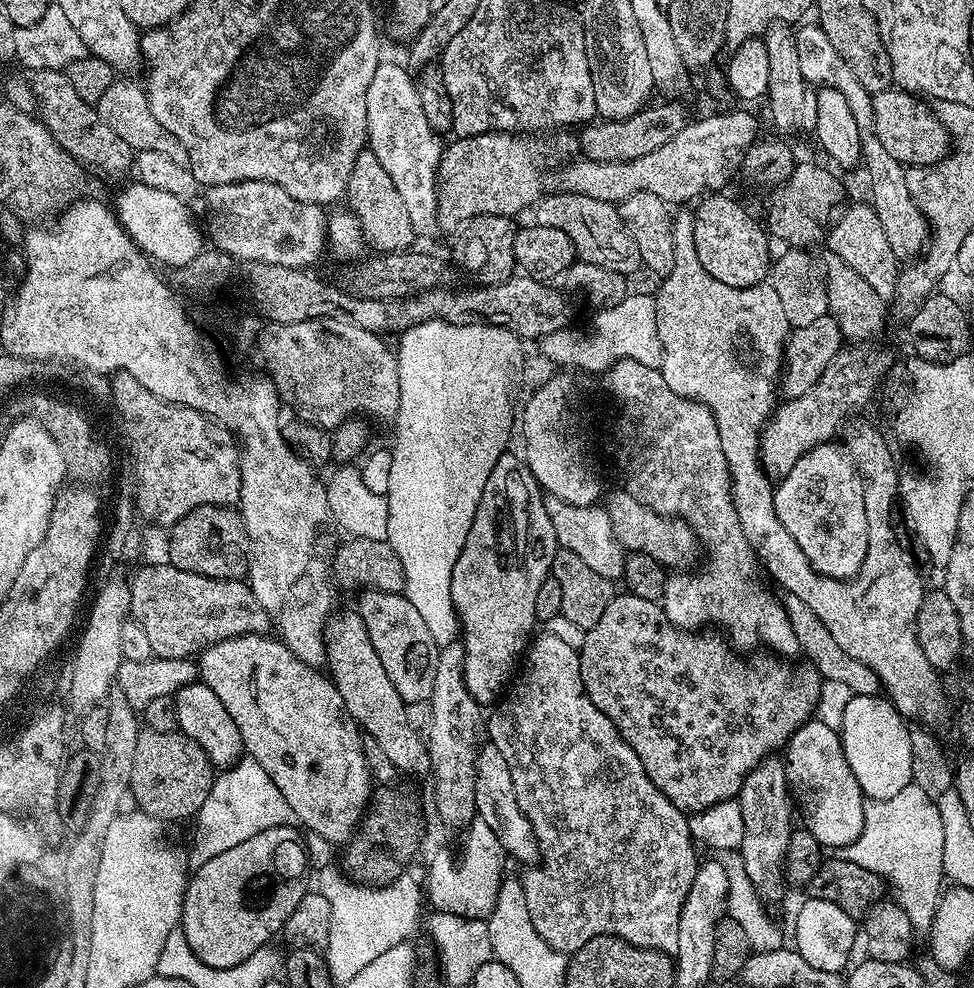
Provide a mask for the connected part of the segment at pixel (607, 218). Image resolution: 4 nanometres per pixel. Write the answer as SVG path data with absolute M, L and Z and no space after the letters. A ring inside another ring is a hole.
M553 191L553 196L545 195L534 205L535 223L542 226L554 226L554 230L562 230L566 238L574 246L577 257L586 263L617 271L618 274L631 277L631 272L641 271L640 255L634 238L630 238L630 230L620 217L620 209L610 202L602 202L602 198L588 198L586 194Z

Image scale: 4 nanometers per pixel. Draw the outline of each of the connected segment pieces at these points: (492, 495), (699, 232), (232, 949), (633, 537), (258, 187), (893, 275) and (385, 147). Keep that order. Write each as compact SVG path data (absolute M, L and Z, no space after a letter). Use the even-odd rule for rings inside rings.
M509 450L501 454L498 462L494 462L494 470L490 470L490 478L486 478L486 490L482 490L470 534L466 534L466 546L462 546L458 562L454 562L454 574L450 582L456 617L460 619L466 690L481 706L495 705L498 700L496 691L504 683L507 685L517 671L518 661L533 635L532 627L538 624L534 614L538 586L542 586L544 579L551 573L558 547L554 526L544 505L545 493L527 463L517 453L516 457L514 452Z
M708 194L695 205L692 225L694 226L694 250L698 254L698 262L702 262L702 270L710 274L718 282L726 282L735 288L749 288L752 284L761 283L770 272L770 256L768 260L767 231L736 200L724 196L728 194Z
M274 826L270 830L262 830L262 834L254 834L254 838L246 838L246 842L238 842L238 846L230 846L230 850L222 850L218 858L210 858L191 873L184 889L184 905L180 911L178 927L186 934L186 942L190 942L190 950L206 966L211 968L233 968L254 950L265 947L271 936L280 936L284 923L294 914L294 906L309 891L310 884L304 881L308 872L308 852L300 841L296 828Z
M617 490L610 493L606 511L616 541L628 552L645 552L659 564L668 568L674 566L676 568L673 569L676 570L689 569L686 567L695 562L696 555L701 555L702 545L685 520L658 514L642 502L638 502L638 498L634 498L626 491Z
M239 180L214 184L207 189L207 235L217 249L240 260L256 260L257 265L277 264L287 268L307 269L326 248L326 213L318 204L290 198L282 186L269 180Z
M868 202L852 204L844 213L842 212L831 221L827 229L827 251L842 258L842 262L846 262L846 266L850 266L850 270L855 270L861 278L866 278L866 282L870 282L870 287L884 301L891 301L896 295L896 284L900 281L901 265L894 250L890 250L890 241L886 238L886 230L882 230L878 214Z
M384 60L375 68L374 78L370 78L370 90L366 90L366 126L368 127L367 143L371 151L378 154L390 178L394 178L394 182L400 188L414 230L417 234L430 231L437 223L436 174L440 166L442 143L440 144L441 137L432 129L430 122L426 122L426 114L422 114L413 73L405 65L400 66Z

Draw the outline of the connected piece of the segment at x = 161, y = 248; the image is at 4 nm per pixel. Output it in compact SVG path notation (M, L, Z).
M139 182L122 189L114 203L117 220L144 254L168 268L188 265L204 250L203 231L198 230L188 210L189 205L164 190L155 190Z

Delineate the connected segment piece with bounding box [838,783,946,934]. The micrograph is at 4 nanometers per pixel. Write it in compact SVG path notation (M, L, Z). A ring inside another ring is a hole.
M916 783L906 785L902 790L898 790L898 794L894 794L894 798L886 798L885 800L873 800L867 805L866 815L864 818L864 825L860 828L860 834L852 844L839 849L838 856L841 860L849 860L858 866L862 866L866 870L870 870L874 874L881 876L884 879L885 885L889 889L892 888L894 899L896 903L902 906L902 910L906 910L906 918L910 918L912 928L917 934L927 933L928 929L932 927L932 920L936 916L936 907L940 905L940 897L942 895L942 887L940 883L945 883L946 877L944 874L944 863L942 862L942 850L944 849L944 827L942 826L942 814L940 813L937 801L927 796L926 791L919 788Z

